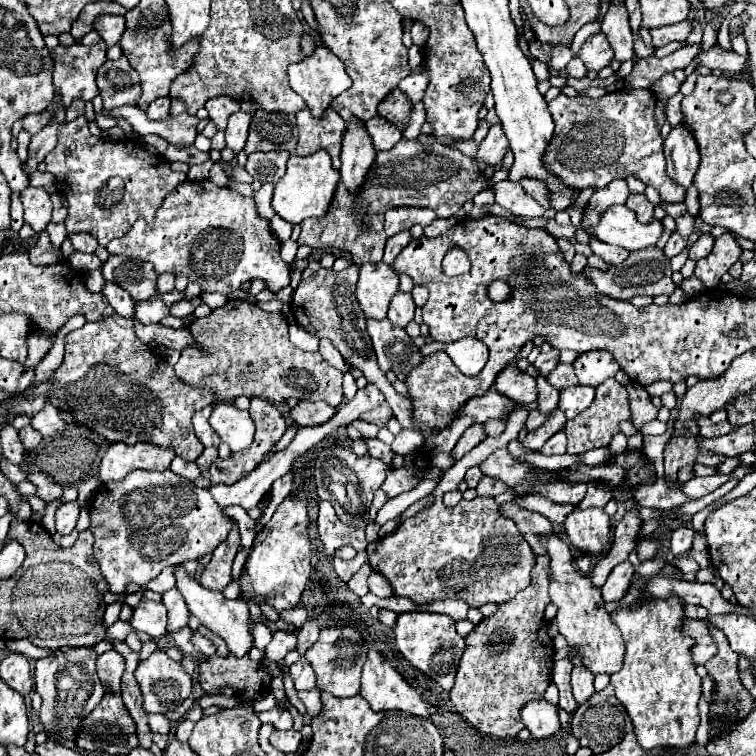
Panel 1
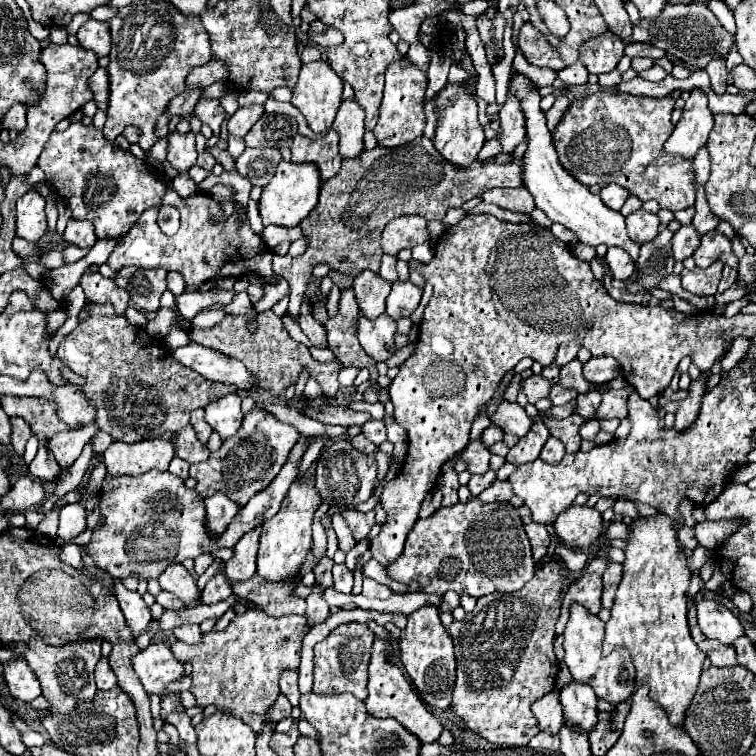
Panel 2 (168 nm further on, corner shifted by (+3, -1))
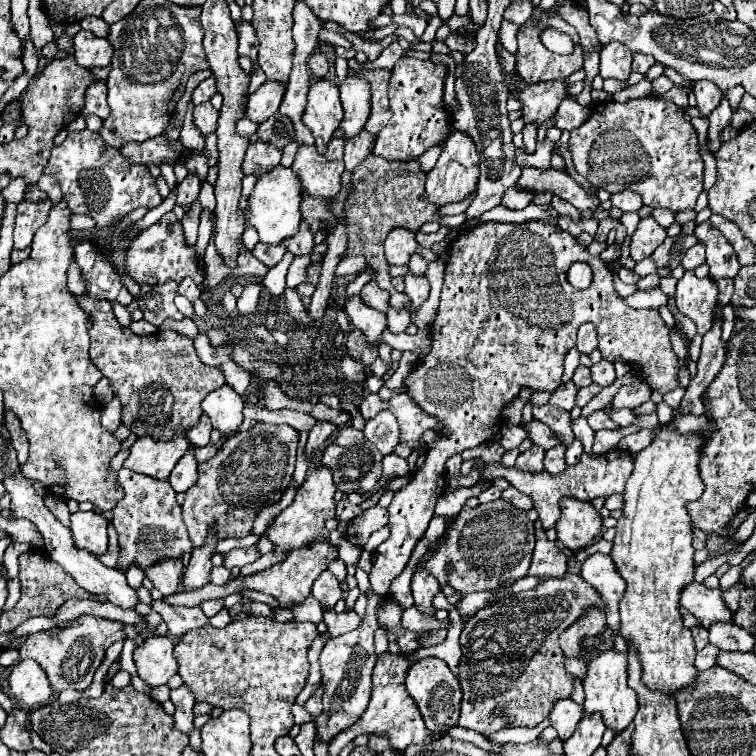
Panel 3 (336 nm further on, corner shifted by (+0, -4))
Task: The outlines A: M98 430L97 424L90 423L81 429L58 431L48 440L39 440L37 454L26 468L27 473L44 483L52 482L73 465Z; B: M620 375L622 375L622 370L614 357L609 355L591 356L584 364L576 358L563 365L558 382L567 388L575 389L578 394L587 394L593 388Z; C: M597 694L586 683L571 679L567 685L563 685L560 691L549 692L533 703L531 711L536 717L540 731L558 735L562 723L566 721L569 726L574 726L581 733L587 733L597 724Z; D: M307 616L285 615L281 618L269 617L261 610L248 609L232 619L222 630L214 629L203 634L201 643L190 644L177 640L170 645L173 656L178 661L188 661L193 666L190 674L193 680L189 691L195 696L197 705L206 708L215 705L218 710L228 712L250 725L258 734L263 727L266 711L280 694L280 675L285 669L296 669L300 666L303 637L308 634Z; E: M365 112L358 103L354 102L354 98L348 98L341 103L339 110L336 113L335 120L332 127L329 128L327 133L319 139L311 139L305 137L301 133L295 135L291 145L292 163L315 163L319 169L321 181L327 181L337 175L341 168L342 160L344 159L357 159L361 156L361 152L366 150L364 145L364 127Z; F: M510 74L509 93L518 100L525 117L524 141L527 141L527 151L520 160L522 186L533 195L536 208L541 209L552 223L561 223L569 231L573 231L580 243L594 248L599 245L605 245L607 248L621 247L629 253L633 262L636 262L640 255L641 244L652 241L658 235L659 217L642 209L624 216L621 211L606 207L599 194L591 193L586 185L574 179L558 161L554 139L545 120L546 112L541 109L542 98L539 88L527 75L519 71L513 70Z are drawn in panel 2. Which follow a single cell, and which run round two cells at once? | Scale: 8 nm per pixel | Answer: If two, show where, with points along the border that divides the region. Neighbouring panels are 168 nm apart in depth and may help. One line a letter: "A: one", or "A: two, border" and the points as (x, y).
A: two, border (48, 440), (47, 448), (52, 453), (56, 462), (64, 469)
B: two, border (583, 364), (581, 367), (582, 376), (595, 386)
C: two, border (559, 691), (559, 701), (565, 720)
D: one
E: two, border (332, 126), (338, 136), (338, 152), (342, 159)
F: two, border (626, 216), (626, 231), (634, 241), (640, 244)

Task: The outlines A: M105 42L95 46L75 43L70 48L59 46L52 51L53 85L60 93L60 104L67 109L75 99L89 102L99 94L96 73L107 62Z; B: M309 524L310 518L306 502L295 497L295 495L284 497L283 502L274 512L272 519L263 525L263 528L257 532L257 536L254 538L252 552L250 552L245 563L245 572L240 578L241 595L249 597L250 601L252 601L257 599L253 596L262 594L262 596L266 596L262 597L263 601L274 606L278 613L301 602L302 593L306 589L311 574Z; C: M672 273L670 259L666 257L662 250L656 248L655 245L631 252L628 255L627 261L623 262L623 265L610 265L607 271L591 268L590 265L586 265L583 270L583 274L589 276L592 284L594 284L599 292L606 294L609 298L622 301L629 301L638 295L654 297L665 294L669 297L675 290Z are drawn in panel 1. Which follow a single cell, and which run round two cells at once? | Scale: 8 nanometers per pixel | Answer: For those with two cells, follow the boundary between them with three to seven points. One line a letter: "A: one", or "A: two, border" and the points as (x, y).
A: one
B: one
C: one

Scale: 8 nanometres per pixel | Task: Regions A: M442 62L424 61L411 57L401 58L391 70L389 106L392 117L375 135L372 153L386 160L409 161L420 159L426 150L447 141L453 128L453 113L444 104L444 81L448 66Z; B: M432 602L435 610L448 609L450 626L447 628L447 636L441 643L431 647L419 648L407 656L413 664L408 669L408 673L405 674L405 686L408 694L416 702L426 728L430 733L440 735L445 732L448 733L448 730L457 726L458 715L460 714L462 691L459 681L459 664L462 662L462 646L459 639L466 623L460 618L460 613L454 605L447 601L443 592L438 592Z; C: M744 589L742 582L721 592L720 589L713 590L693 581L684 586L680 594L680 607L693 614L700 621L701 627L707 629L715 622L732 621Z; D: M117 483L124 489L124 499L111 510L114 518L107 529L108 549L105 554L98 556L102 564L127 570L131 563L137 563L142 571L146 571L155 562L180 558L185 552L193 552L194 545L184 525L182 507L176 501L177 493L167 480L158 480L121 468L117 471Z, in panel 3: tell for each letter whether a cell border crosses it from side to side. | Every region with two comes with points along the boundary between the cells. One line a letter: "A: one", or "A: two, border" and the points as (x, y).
A: one
B: two, border (413, 664), (423, 657), (435, 656), (445, 663), (458, 680)
C: two, border (721, 592), (722, 601), (732, 615)
D: two, border (111, 522), (117, 534), (120, 551), (116, 563), (117, 568)

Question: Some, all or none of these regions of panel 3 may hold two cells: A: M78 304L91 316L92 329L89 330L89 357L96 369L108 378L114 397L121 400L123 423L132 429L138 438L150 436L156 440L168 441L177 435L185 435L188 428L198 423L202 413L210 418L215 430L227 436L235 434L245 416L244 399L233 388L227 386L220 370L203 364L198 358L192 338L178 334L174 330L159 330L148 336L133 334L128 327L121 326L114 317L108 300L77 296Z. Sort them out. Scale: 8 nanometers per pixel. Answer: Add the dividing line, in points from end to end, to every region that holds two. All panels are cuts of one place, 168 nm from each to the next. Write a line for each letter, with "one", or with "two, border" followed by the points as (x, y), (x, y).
A: two, border (225, 384), (214, 389), (201, 402), (200, 406), (203, 412)

